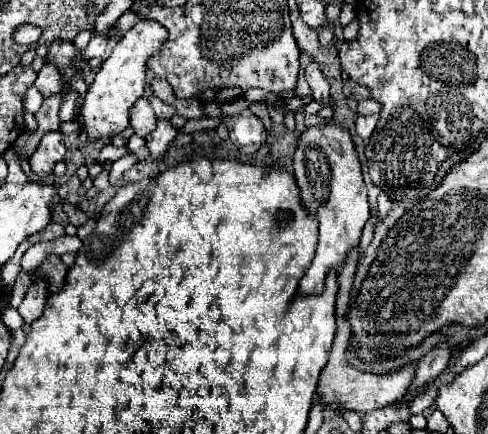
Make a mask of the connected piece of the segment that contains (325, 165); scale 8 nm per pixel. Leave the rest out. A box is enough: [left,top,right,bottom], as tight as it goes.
[293,123,369,295]

